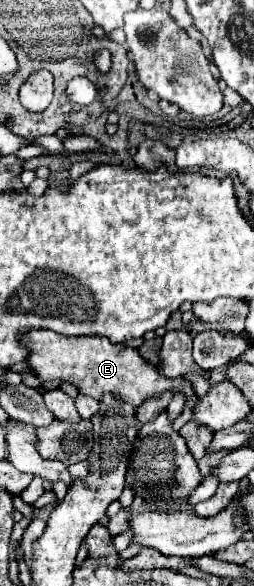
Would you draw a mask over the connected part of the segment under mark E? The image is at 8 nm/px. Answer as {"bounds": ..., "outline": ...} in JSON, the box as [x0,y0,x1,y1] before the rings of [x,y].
{"bounds":[22,331,198,409],"outline":[[[30,331],[26,333],[26,337],[22,337],[22,343],[30,347],[28,365],[34,367],[40,381],[70,381],[80,389],[80,393],[94,399],[102,399],[104,393],[112,393],[136,409],[142,405],[142,401],[158,397],[166,391],[182,391],[186,401],[192,397],[198,401],[196,391],[188,379],[168,379],[158,371],[158,367],[144,361],[138,349],[132,349],[128,345],[114,345],[100,335],[66,337],[54,331]]]}

